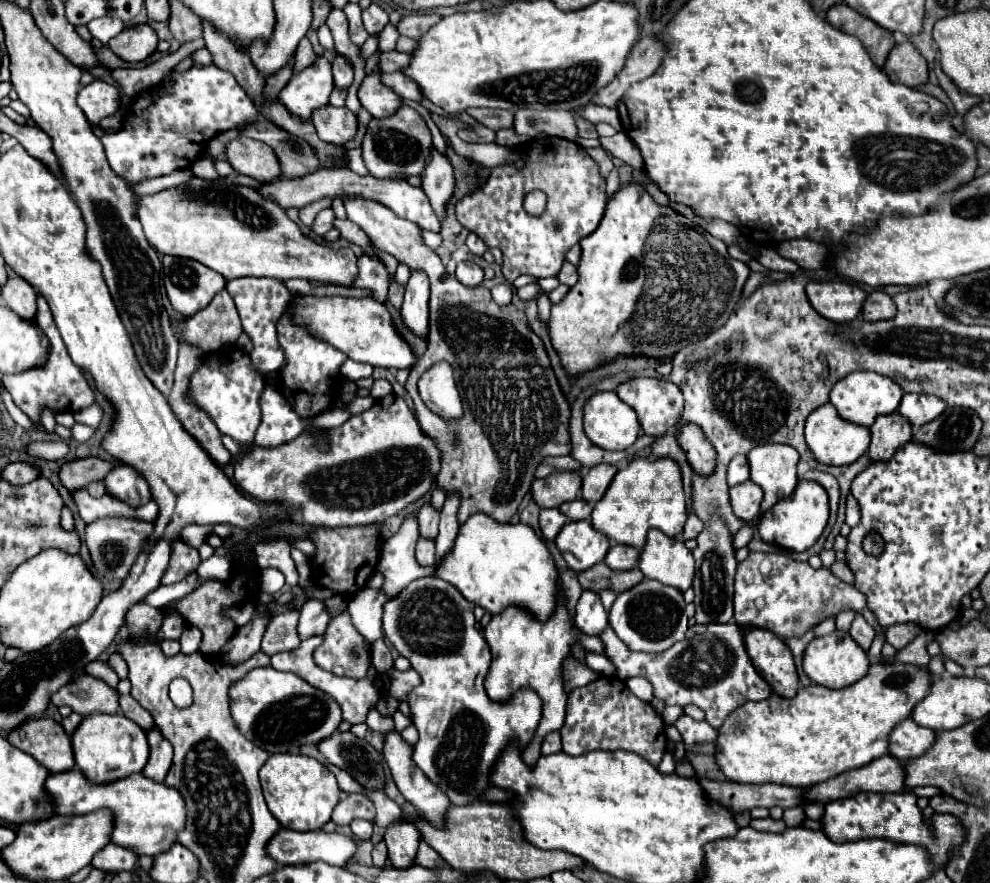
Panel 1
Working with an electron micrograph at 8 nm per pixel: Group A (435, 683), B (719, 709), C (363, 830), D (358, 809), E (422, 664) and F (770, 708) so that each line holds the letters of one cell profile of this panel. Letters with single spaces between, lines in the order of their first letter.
A E
B
C
D
F

